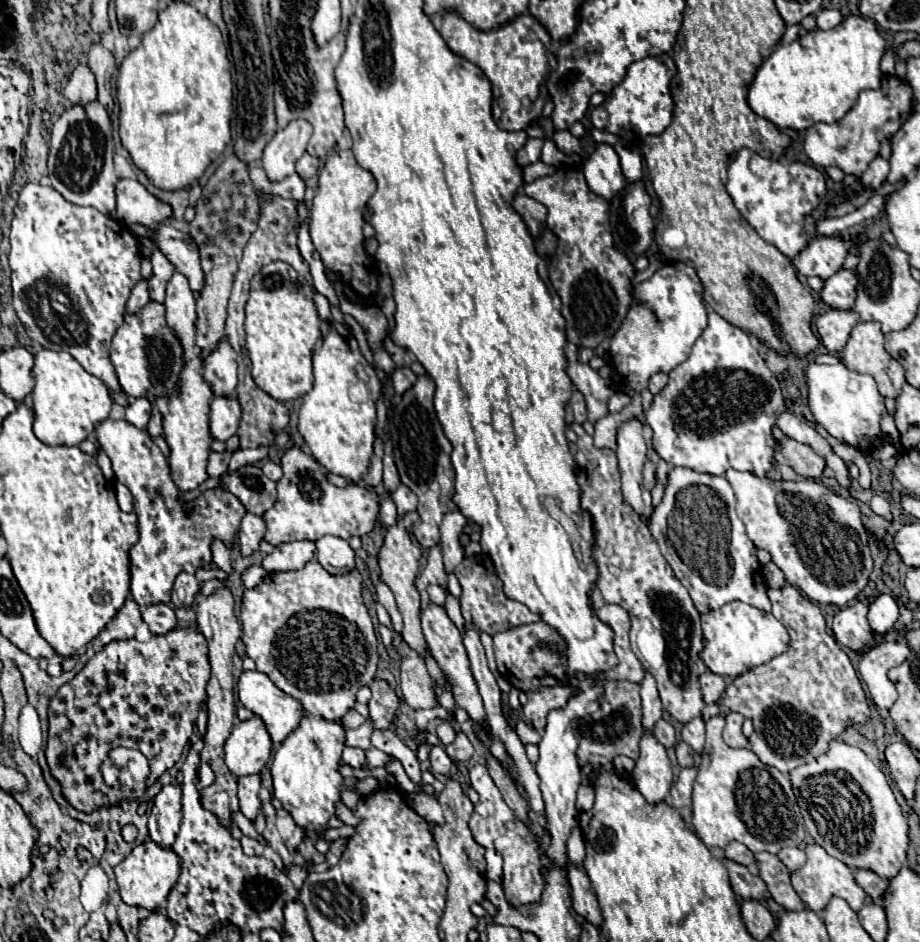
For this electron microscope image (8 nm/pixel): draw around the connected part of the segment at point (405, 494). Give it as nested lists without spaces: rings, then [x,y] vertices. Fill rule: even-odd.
[[[400,485],[394,493],[392,493],[392,501],[396,503],[396,509],[398,509],[398,515],[406,515],[410,511],[416,511],[416,505],[418,505],[418,499],[416,495],[406,487],[406,485]]]

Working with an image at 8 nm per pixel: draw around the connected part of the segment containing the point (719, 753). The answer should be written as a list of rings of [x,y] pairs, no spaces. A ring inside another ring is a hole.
[[[724,717],[705,723],[706,747],[692,791],[692,825],[708,847],[724,849],[730,841],[744,843],[752,853],[778,853],[782,847],[804,843],[804,821],[790,779],[776,767],[764,765],[752,749],[734,749],[722,741]]]

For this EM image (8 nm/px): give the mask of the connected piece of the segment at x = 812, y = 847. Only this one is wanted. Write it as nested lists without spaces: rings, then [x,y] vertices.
[[[810,843],[804,847],[804,853],[806,853],[806,863],[802,869],[794,871],[792,873],[792,887],[794,891],[798,893],[798,897],[806,903],[806,907],[810,907],[812,911],[820,913],[826,903],[830,901],[832,895],[838,895],[842,897],[844,901],[848,901],[848,905],[854,909],[854,911],[860,911],[862,905],[866,903],[866,893],[856,885],[854,877],[852,877],[852,871],[848,869],[848,865],[844,865],[842,861],[830,857],[822,847],[818,847],[816,843]]]

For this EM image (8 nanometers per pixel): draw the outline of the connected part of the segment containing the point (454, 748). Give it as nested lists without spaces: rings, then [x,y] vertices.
[[[458,733],[458,735],[456,735],[456,741],[446,747],[446,753],[448,753],[454,761],[468,761],[468,759],[472,757],[472,753],[474,753],[474,747],[472,747],[472,743],[466,739],[464,733]]]

